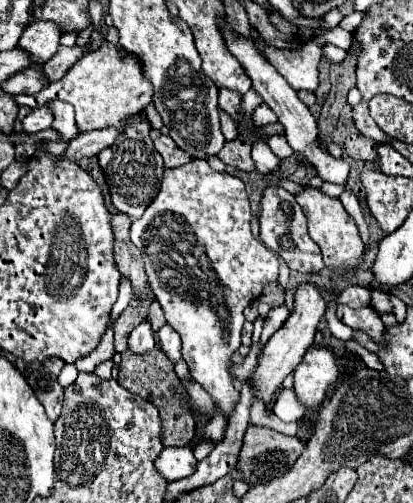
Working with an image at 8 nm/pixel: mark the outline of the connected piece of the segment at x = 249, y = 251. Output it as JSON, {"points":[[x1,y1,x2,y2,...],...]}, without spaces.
{"points":[[191,160,185,166,165,170,161,190,149,204,145,214,131,224,131,242,139,248,145,262,153,294,163,306,165,320,173,326,183,342,183,358,195,382,199,382,215,406,231,418,241,394,235,388,231,372,231,356,241,346,241,328,245,322,243,310,251,300,263,294,263,288,277,280,279,260,251,234,251,210,243,180,227,172,213,170,205,160]]}

